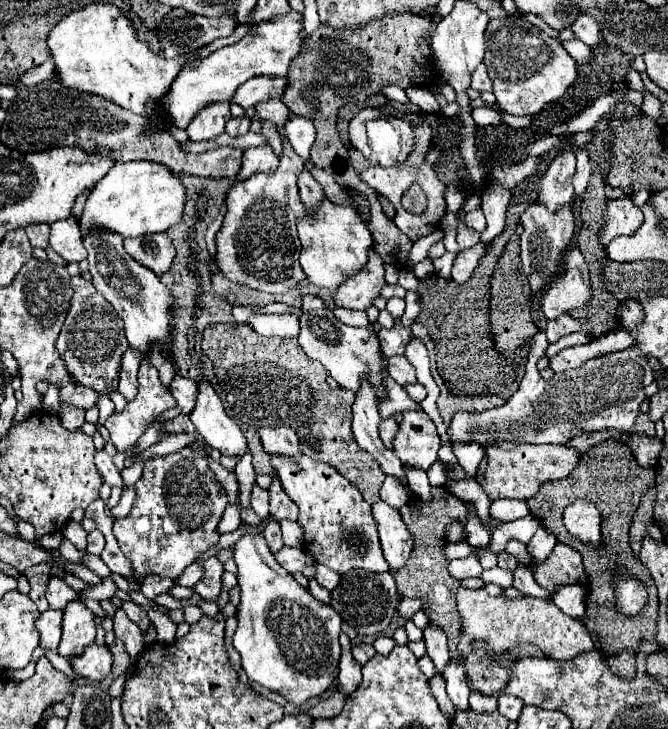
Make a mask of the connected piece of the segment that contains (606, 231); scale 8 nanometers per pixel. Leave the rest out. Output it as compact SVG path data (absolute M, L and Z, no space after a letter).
M630 198L608 200L606 214L604 214L604 226L600 228L598 240L606 248L610 240L616 236L632 236L642 226L642 222L644 222L644 216L632 204Z

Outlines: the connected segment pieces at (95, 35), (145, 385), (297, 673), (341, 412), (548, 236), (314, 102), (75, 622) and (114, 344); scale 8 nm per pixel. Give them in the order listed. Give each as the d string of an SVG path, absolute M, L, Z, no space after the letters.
M90 4L62 18L48 36L48 48L66 88L100 94L140 116L146 116L148 100L158 100L168 92L188 56L164 60L160 52L138 40L138 34L130 28L130 20L110 4Z
M142 360L140 364L142 364L142 366L140 366L140 370L138 370L138 396L136 396L132 402L128 402L128 406L124 408L124 412L114 412L114 414L106 420L106 424L104 424L106 430L110 432L110 440L114 442L116 450L120 450L120 452L130 450L130 448L136 444L136 440L144 434L144 430L148 428L148 424L150 424L158 414L162 414L164 410L176 406L176 400L172 398L172 394L170 394L170 392L162 386L162 382L160 382L158 370L156 370L150 362L146 362L146 360Z
M244 534L234 544L234 560L238 564L238 586L242 590L242 600L238 604L238 628L234 634L234 648L242 656L242 668L250 682L256 682L268 690L274 690L286 698L290 704L304 704L308 698L324 694L336 678L340 660L340 624L342 618L332 606L326 606L312 598L292 574L282 570L274 560L262 534Z
M222 322L210 324L204 330L202 352L214 364L218 396L236 424L254 428L274 426L274 422L290 424L302 442L302 454L334 466L362 492L368 504L380 502L378 492L384 482L384 472L352 436L354 394L348 390L332 390L326 384L326 368L310 360L296 338L266 338L248 324Z
M532 202L524 214L522 214L522 226L524 232L520 236L520 258L522 258L522 270L528 276L528 282L532 286L532 292L540 292L548 286L548 282L560 272L562 266L562 252L568 248L574 236L574 216L572 208L560 208L558 212L550 212L544 204Z
M386 14L380 20L364 24L362 28L330 28L320 24L306 40L306 52L294 58L294 64L288 68L288 86L282 94L282 102L286 108L298 116L314 118L316 140L310 148L312 162L334 176L334 180L362 194L370 202L370 218L368 228L374 236L374 252L392 266L406 266L412 242L406 234L398 232L394 222L386 218L382 206L378 204L378 194L360 180L360 174L352 168L348 150L342 144L336 130L336 114L338 108L348 102L358 102L358 98L368 98L374 92L380 92L384 84L394 84L400 88L410 86L430 86L436 82L434 64L418 52L418 42L424 30L434 32L436 24L428 18L414 14Z
M70 602L64 610L64 624L62 624L62 638L58 644L58 654L64 658L80 656L82 648L94 642L96 626L94 614L80 602Z
M74 276L72 288L72 306L56 340L56 350L60 352L60 358L64 360L68 374L72 374L76 382L100 394L108 394L110 390L118 388L122 356L128 348L128 340L124 336L124 322L114 312L112 304L108 304L106 298L92 286L92 282Z

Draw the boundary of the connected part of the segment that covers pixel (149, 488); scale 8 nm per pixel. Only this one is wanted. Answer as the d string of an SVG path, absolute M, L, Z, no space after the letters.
M192 448L152 458L136 482L136 500L126 518L114 522L120 550L132 560L138 578L150 574L176 578L204 550L218 542L216 526L228 506L226 492L216 482L206 460Z

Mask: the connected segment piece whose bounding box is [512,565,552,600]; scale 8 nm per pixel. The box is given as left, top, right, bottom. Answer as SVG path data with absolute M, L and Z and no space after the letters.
M530 565L519 566L514 572L514 582L512 585L519 591L522 591L524 595L542 598L542 600L548 600L552 594L542 588L532 574L532 568Z

